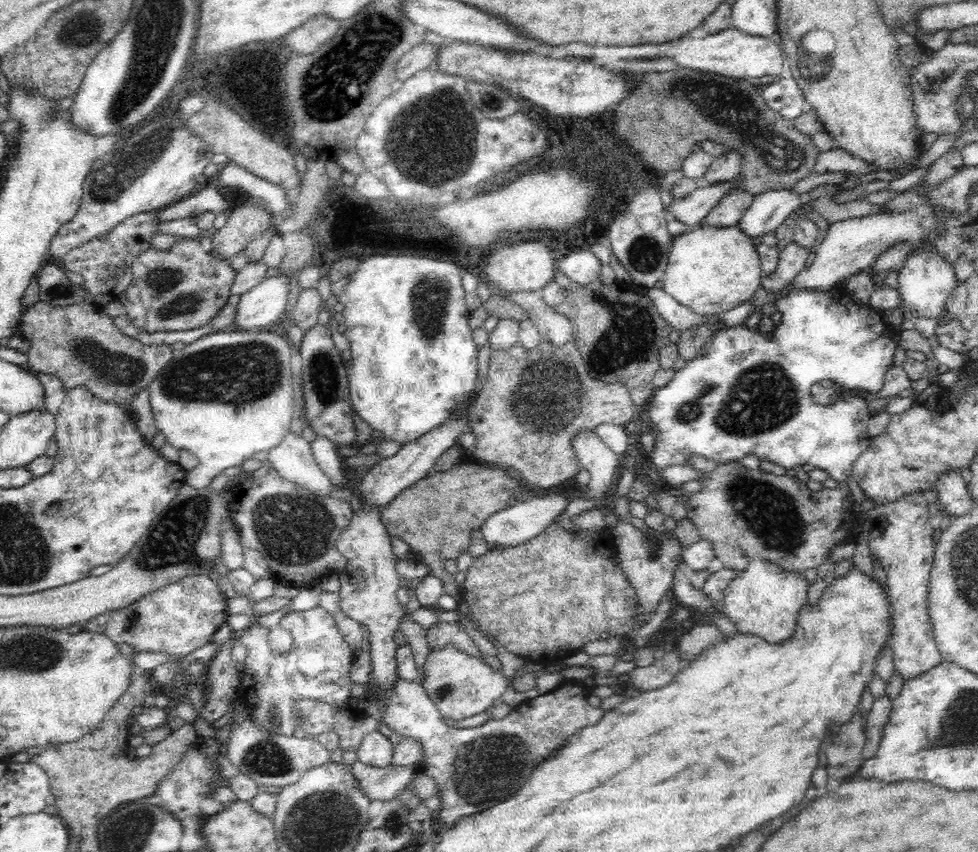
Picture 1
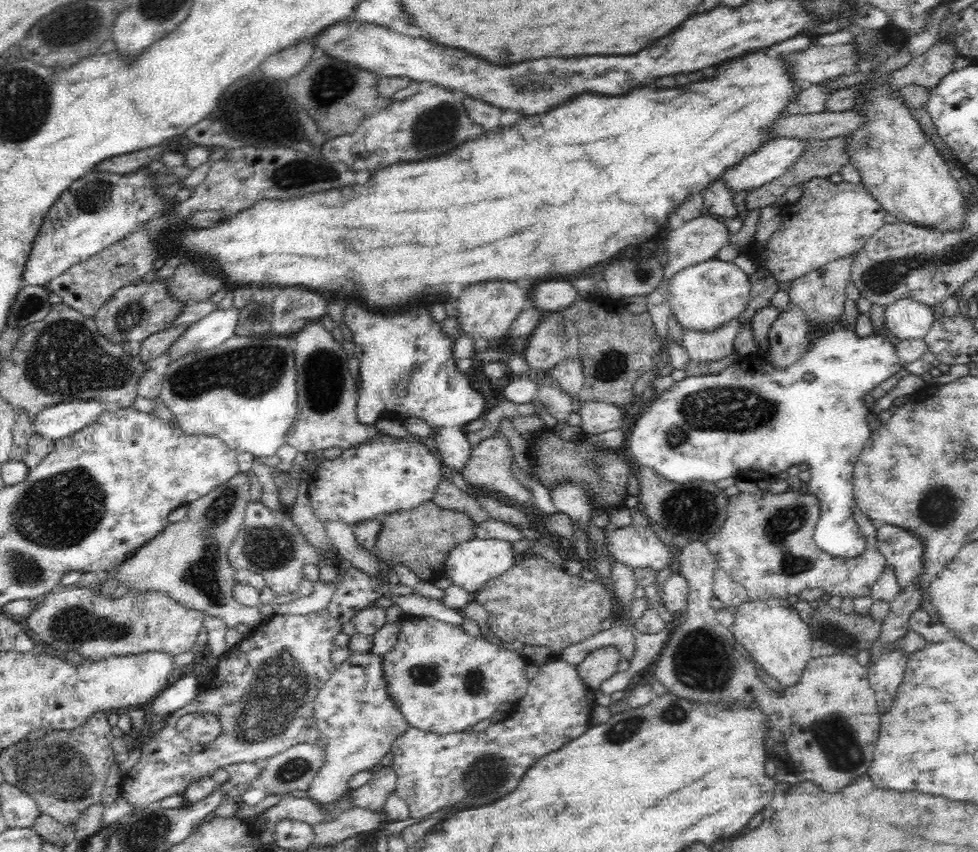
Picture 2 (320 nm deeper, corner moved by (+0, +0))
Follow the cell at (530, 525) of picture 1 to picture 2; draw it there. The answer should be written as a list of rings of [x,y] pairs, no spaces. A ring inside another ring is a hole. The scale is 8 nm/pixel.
[[[474,538],[472,541],[456,546],[454,550],[450,550],[450,554],[447,555],[443,564],[442,576],[452,580],[453,585],[476,593],[486,585],[488,580],[510,570],[518,560],[519,557],[514,555],[512,543],[498,539],[478,540],[478,538]]]

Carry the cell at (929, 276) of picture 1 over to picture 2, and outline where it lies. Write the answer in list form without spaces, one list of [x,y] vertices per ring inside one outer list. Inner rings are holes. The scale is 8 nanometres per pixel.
[[[900,298],[885,308],[885,321],[889,336],[900,340],[923,339],[934,324],[934,310],[915,298]]]

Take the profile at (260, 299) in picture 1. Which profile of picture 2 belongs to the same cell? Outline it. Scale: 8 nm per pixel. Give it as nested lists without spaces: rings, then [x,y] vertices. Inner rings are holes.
[[[234,307],[217,309],[188,326],[181,337],[168,347],[171,362],[196,350],[210,350],[235,334],[239,310]]]

